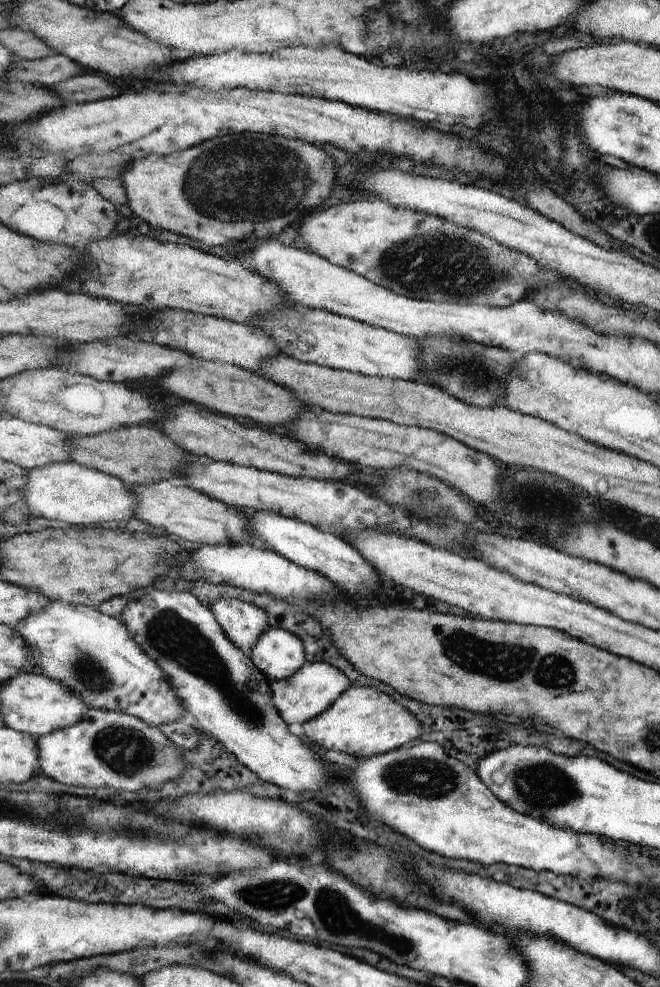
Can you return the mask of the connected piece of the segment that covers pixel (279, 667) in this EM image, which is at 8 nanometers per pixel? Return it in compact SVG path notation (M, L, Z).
M275 627L267 634L263 633L251 649L249 655L259 671L274 681L290 679L306 660L300 638L290 634L290 631L276 630Z

